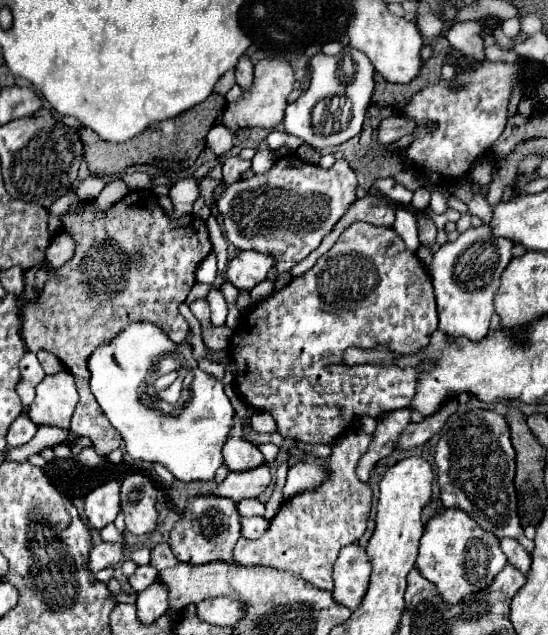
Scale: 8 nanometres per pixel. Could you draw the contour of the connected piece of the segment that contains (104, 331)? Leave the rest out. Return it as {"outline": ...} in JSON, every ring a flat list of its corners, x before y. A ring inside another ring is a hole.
{"outline":[[132,190,108,210,98,210,92,202,82,202,78,210,60,216,60,226,62,232,70,234,76,242,74,256,60,268,48,266,48,272,54,274,50,278,52,286,44,286,42,294,36,300,30,300,22,306,22,338,28,350,48,350,62,360,66,370,72,372,80,400,72,416,70,432,90,438,94,442,94,450,100,456,108,456,122,444,122,436,112,428,112,424,108,424,108,418,104,416,100,404,88,388,86,356,90,356,98,344,112,340,112,336,116,336,120,328,136,320,156,322,156,326,162,328,172,342,184,342,188,334,188,322,180,316,178,304,186,300,190,288,194,286,194,272,198,264,212,252,212,244,204,220,194,214,168,218,152,190],[80,278,86,278,88,284,80,286]]}

